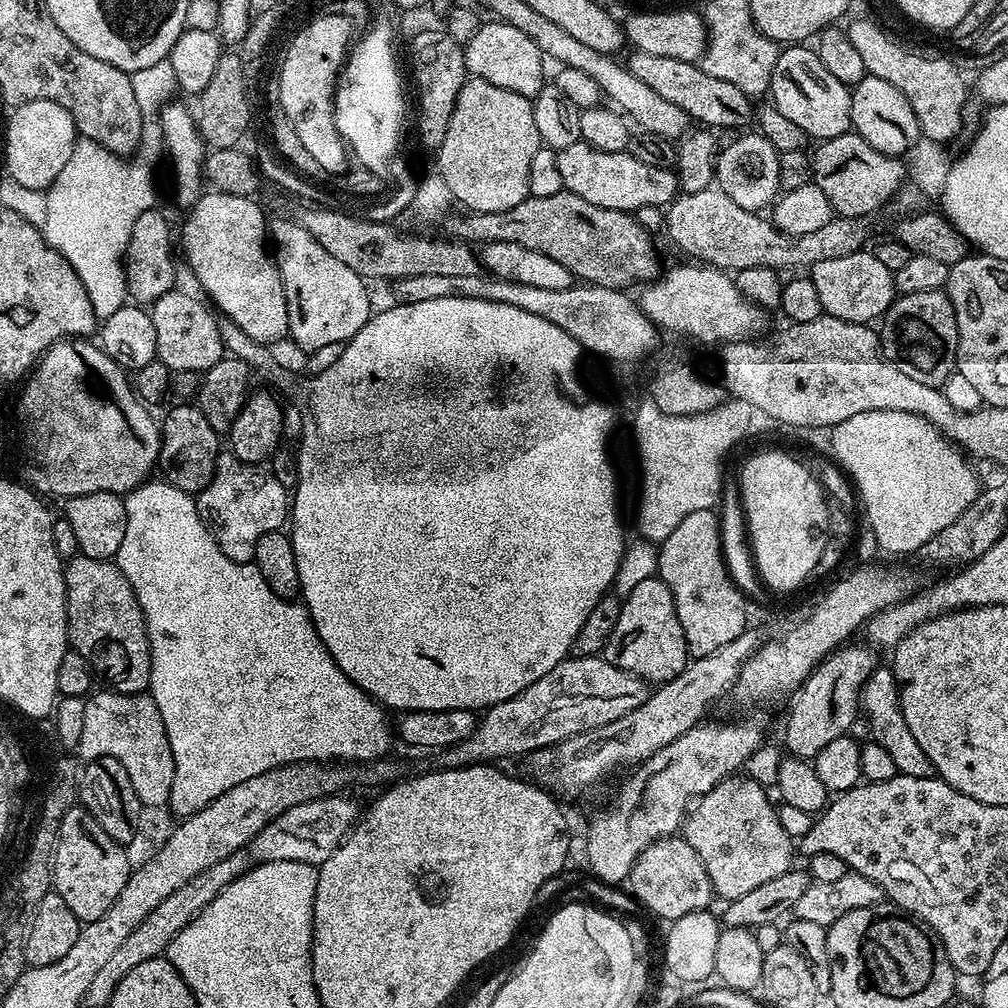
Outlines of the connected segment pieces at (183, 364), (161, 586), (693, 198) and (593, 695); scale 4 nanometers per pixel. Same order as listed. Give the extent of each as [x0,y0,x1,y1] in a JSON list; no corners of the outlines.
[[150,291,226,374],[114,482,394,817],[662,186,865,272],[443,655,649,768]]

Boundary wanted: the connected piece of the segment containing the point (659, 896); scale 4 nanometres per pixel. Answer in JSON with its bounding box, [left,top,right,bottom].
[627,834,714,922]

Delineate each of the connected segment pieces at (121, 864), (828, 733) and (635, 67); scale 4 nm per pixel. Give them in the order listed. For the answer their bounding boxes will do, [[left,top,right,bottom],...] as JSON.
[[52,806,134,924],[784,643,878,761],[626,50,754,129]]

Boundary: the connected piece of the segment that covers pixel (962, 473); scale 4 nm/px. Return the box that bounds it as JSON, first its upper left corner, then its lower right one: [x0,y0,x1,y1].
[830,410,982,553]

